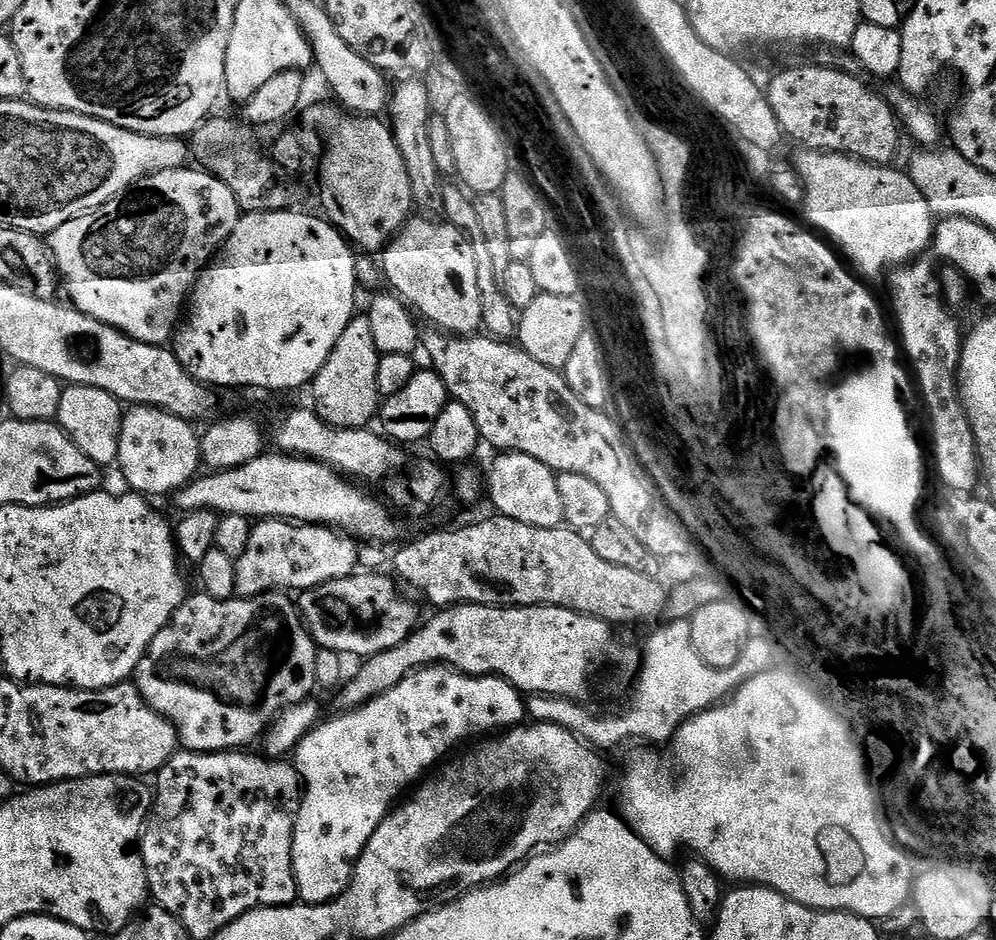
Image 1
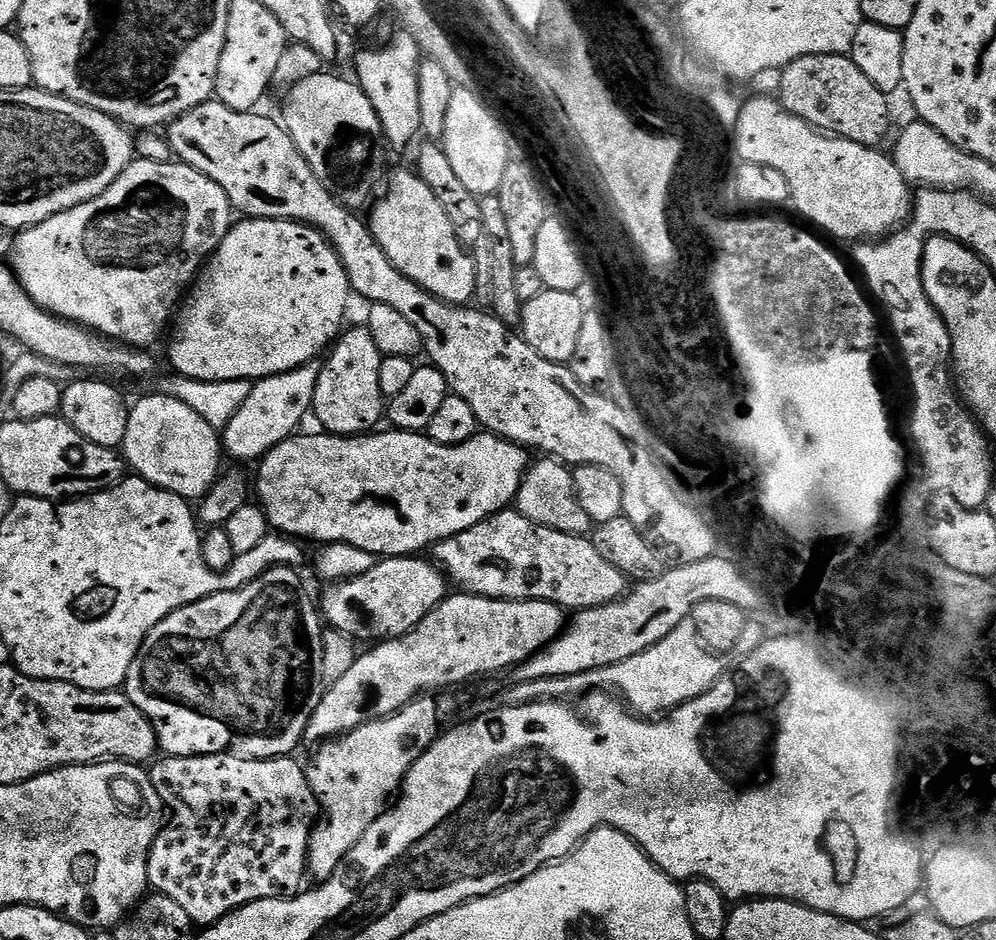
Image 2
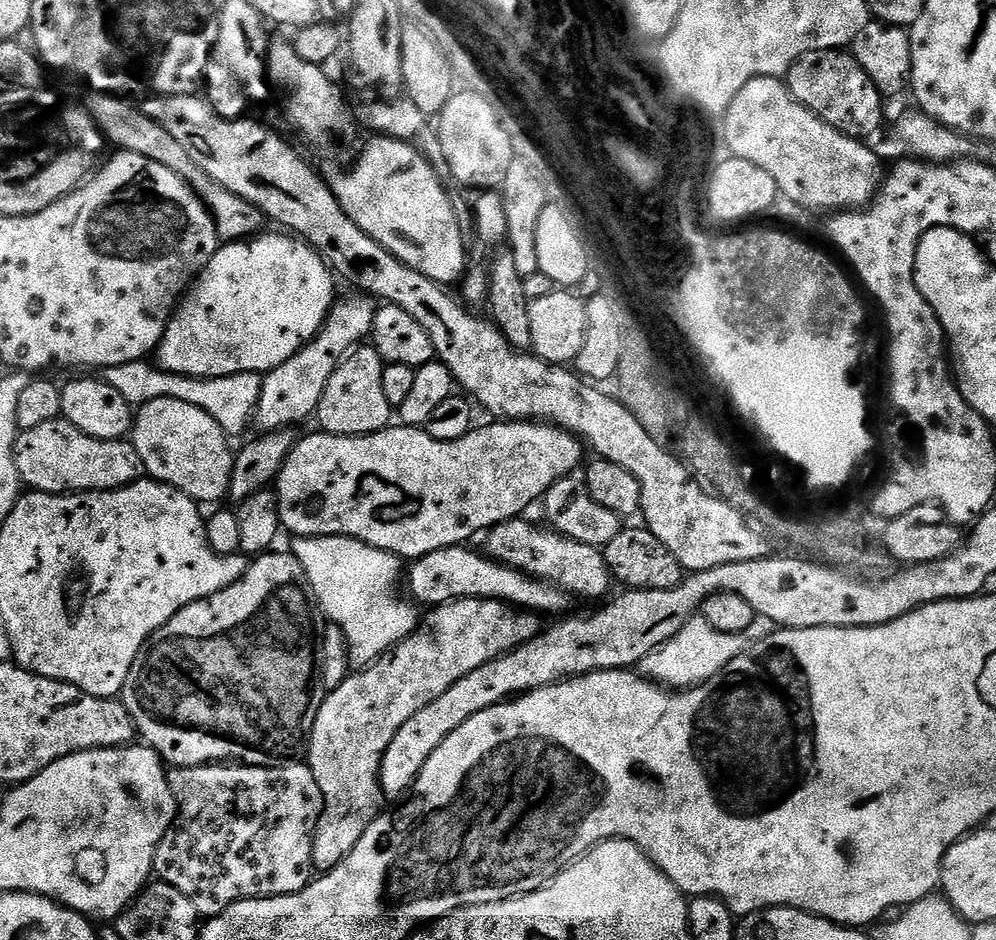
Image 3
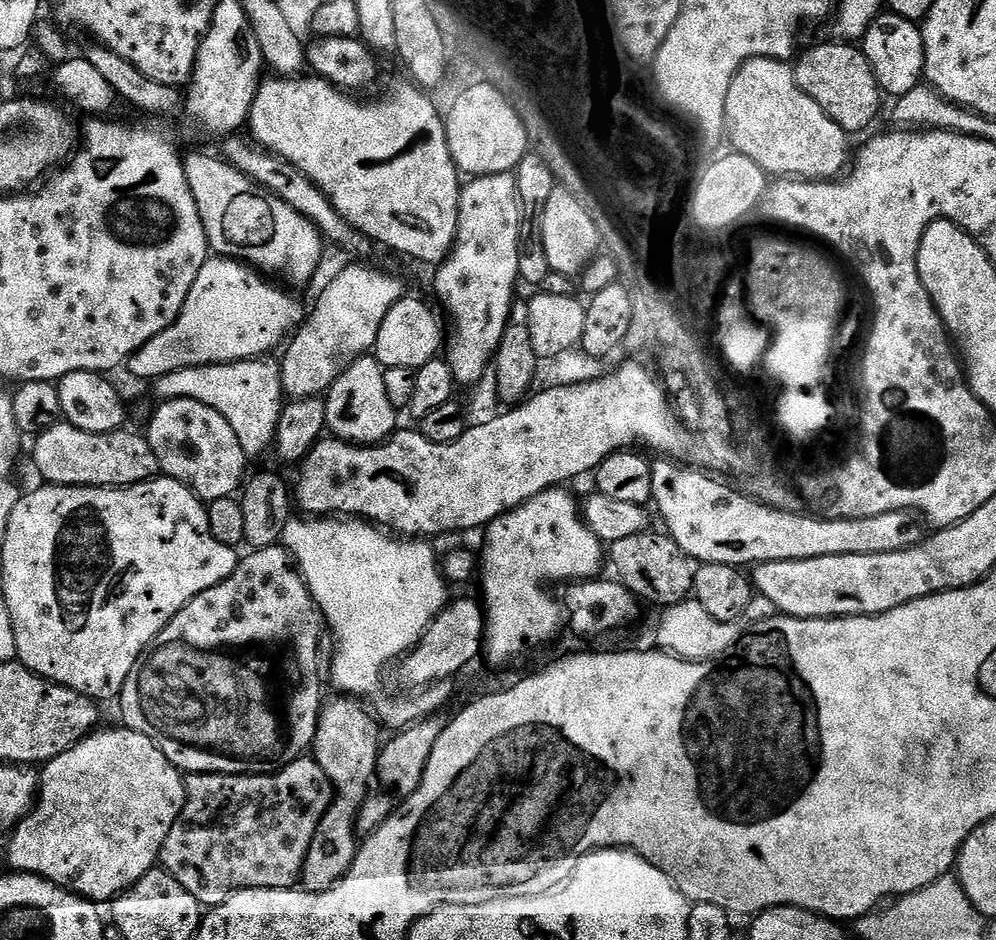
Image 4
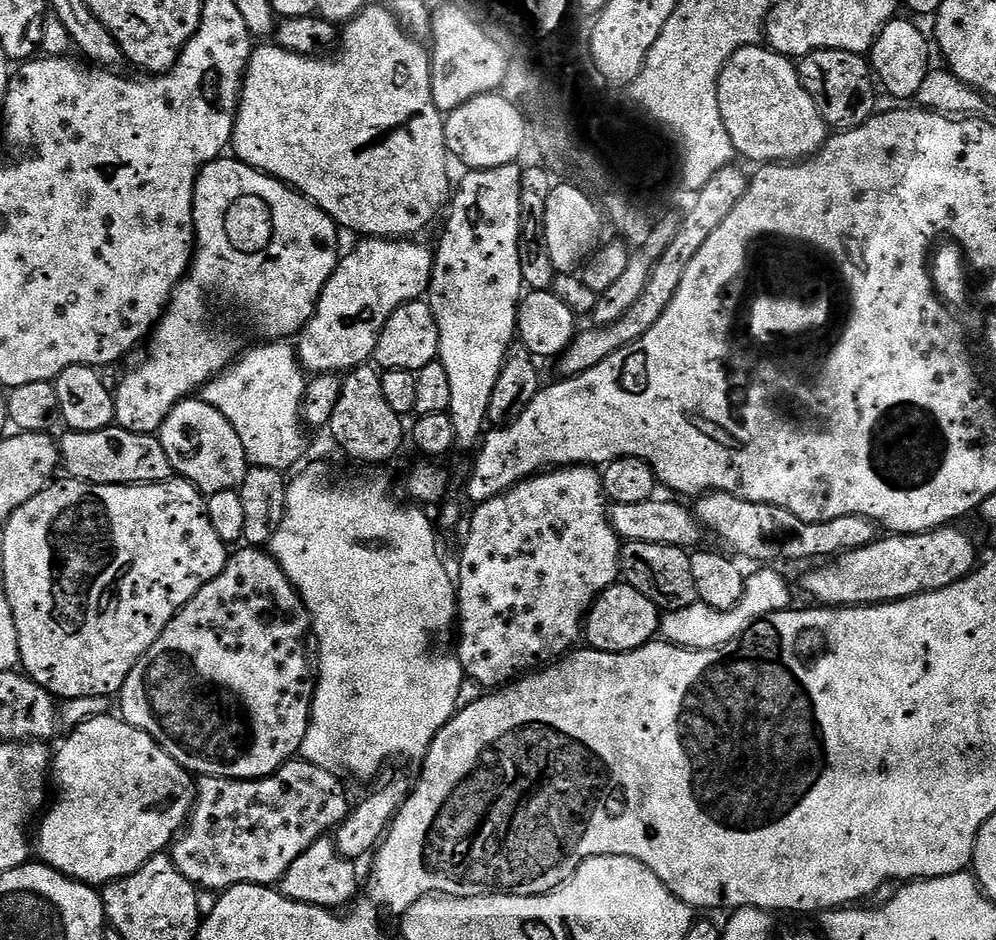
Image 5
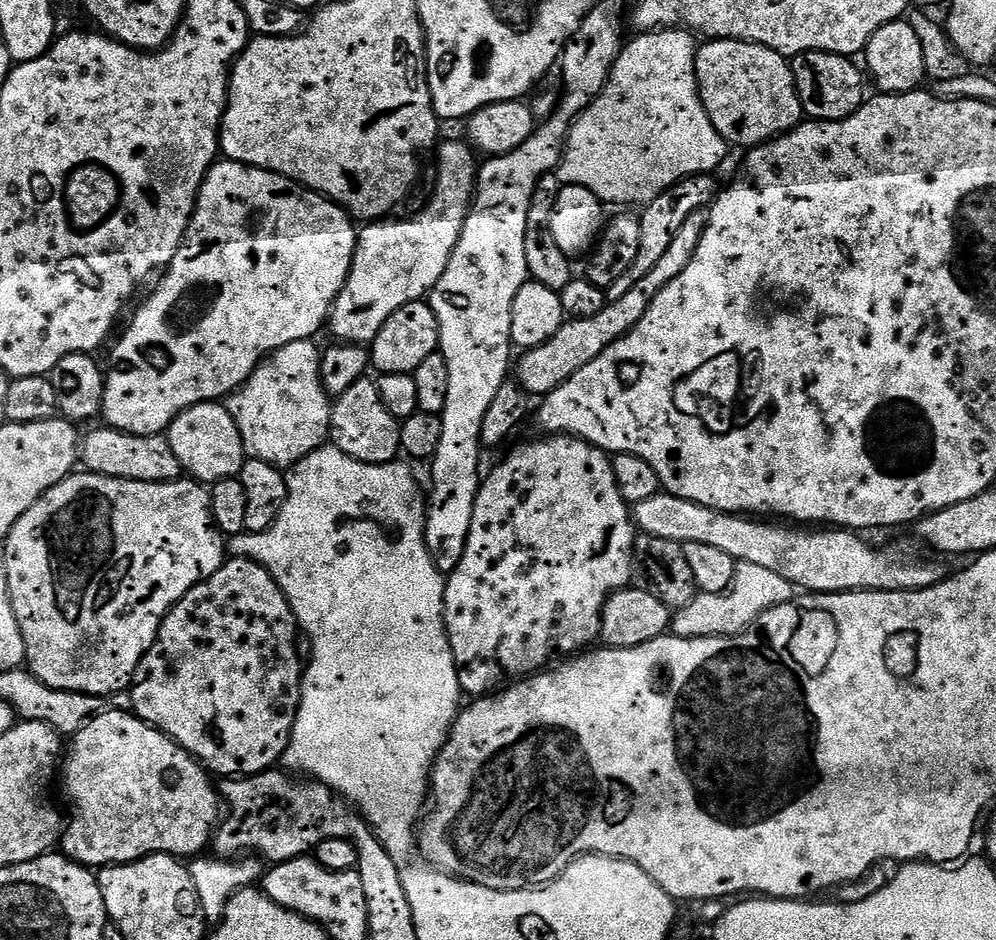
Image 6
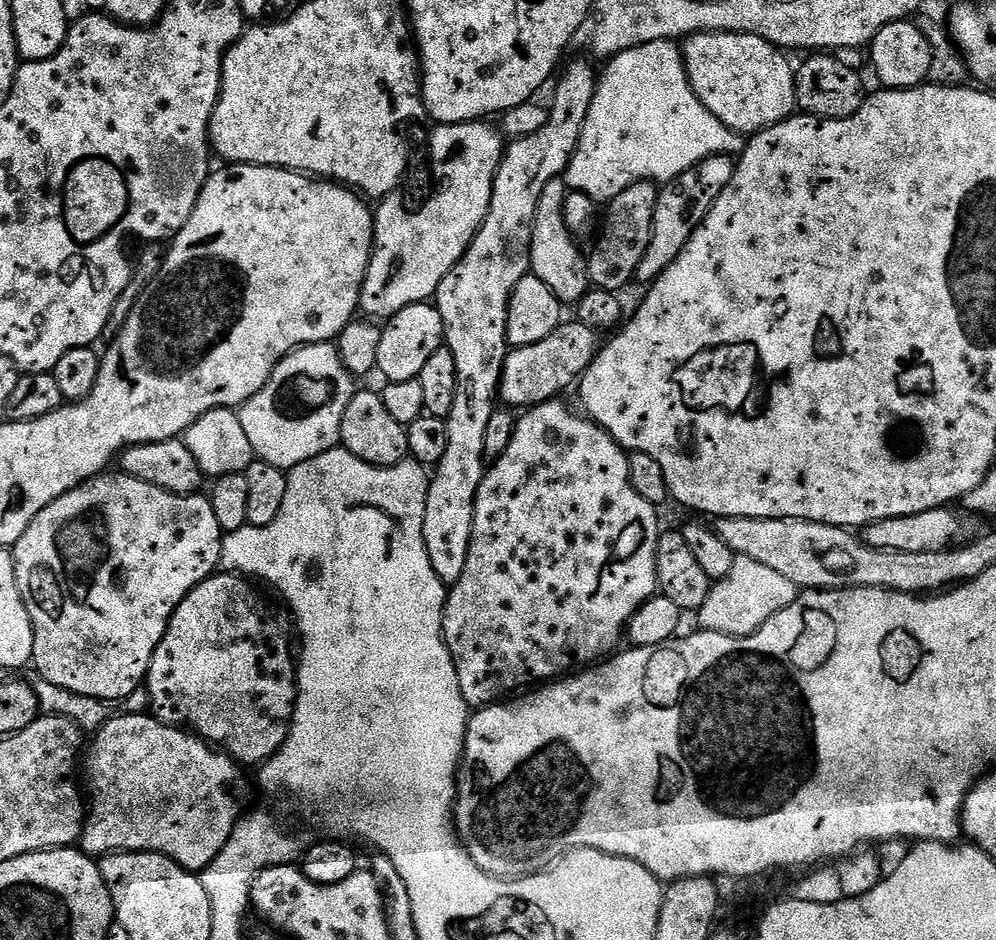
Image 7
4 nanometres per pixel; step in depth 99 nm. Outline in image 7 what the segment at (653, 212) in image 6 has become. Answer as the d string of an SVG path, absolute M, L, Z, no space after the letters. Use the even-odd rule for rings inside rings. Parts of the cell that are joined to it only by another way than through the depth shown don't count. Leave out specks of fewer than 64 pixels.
M711 156L686 170L677 180L669 180L656 193L654 218L652 219L652 237L650 246L646 246L646 254L642 254L642 262L638 262L635 283L643 286L651 285L670 266L686 246L686 242L694 234L694 230L704 223L704 215L712 208L712 204L726 190L731 174L728 168L734 163L730 156Z

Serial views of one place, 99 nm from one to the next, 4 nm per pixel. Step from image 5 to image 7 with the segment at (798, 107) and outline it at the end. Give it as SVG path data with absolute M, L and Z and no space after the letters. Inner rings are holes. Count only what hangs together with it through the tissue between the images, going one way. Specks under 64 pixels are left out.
M699 32L693 36L687 37L683 41L682 51L684 53L684 70L688 75L688 87L693 94L700 99L702 106L706 106L706 110L710 110L710 114L714 114L714 118L718 118L718 122L722 122L730 130L741 134L755 134L762 131L763 128L774 126L778 122L788 119L797 111L796 102L796 74L794 64L787 60L785 53L777 48L774 44L767 44L762 38L751 36L745 32Z

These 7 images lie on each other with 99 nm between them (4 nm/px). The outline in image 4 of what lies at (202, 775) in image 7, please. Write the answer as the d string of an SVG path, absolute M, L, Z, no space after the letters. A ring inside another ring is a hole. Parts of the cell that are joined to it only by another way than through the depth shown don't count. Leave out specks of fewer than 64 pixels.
M117 726L105 732L93 731L70 750L43 765L38 776L38 795L31 812L7 837L9 869L20 874L42 876L51 884L75 892L93 902L111 902L117 895L133 888L157 867L166 834L184 808L185 777L146 738L132 728Z

